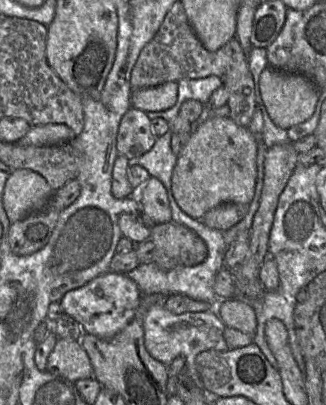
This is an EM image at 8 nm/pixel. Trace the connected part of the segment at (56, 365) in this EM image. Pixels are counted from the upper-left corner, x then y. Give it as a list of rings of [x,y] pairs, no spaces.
[[[58,338],[47,358],[46,370],[71,382],[93,377],[90,358],[79,340]]]

